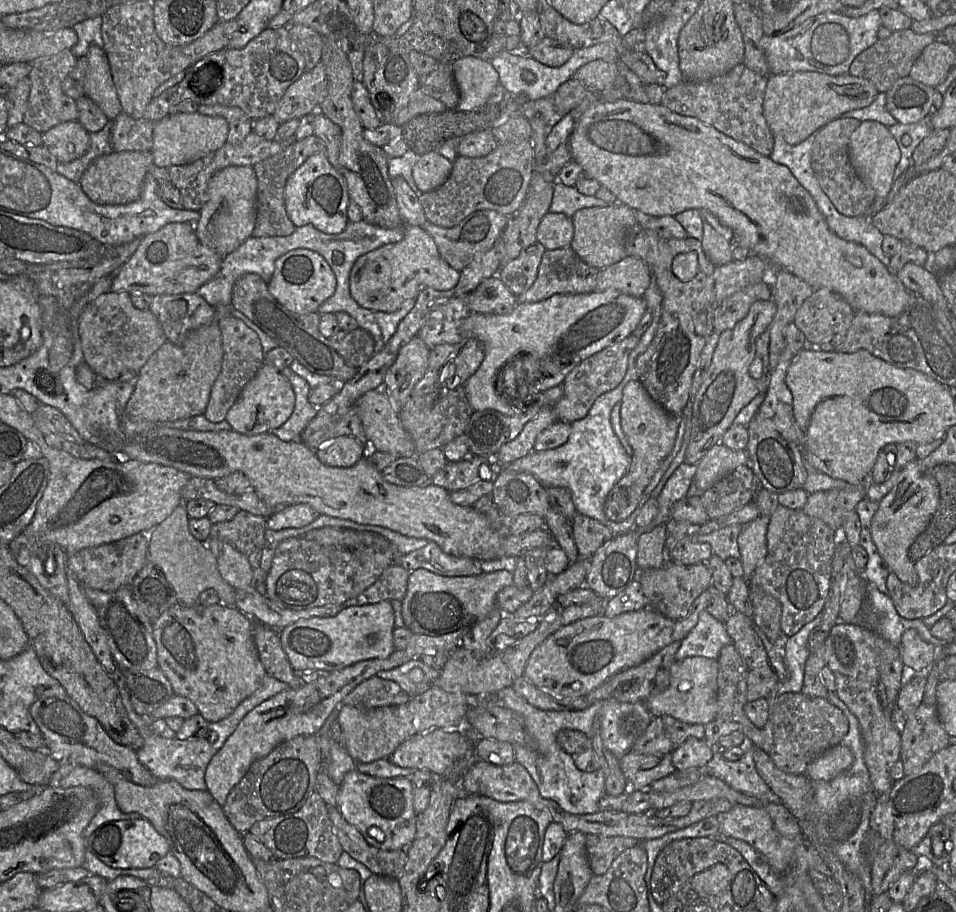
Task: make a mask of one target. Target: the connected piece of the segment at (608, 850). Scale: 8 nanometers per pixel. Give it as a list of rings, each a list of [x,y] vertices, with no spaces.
[[[586,835],[586,852],[593,875],[604,874],[619,854],[638,843],[630,837]]]

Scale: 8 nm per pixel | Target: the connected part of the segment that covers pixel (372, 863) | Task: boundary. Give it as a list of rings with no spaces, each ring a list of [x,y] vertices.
[[[328,807],[328,816],[342,850],[373,874],[398,878],[407,860],[406,850],[382,850],[369,845],[362,834],[342,817],[337,807]]]

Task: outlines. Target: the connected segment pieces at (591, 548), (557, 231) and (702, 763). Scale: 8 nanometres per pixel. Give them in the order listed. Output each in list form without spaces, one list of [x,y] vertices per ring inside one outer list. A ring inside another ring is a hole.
[[[577,513],[571,521],[573,539],[581,558],[590,559],[604,543],[614,537],[601,522]]]
[[[548,212],[540,221],[536,240],[546,250],[568,247],[574,236],[572,219],[563,213]]]
[[[690,738],[684,744],[673,750],[672,763],[676,770],[701,769],[705,771],[712,759],[714,749],[705,739]]]

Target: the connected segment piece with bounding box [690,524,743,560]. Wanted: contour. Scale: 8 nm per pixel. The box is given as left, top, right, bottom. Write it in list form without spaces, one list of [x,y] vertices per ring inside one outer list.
[[[733,524],[709,534],[692,533],[690,536],[693,541],[709,543],[713,549],[713,554],[723,560],[727,560],[729,557],[740,559],[738,536],[742,527],[741,524]]]

